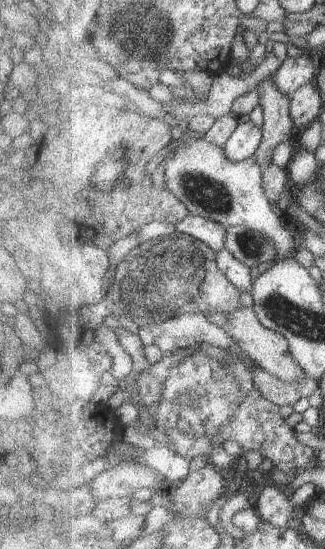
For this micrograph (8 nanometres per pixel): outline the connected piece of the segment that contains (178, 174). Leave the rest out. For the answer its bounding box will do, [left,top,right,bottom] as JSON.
[160,133,299,259]

